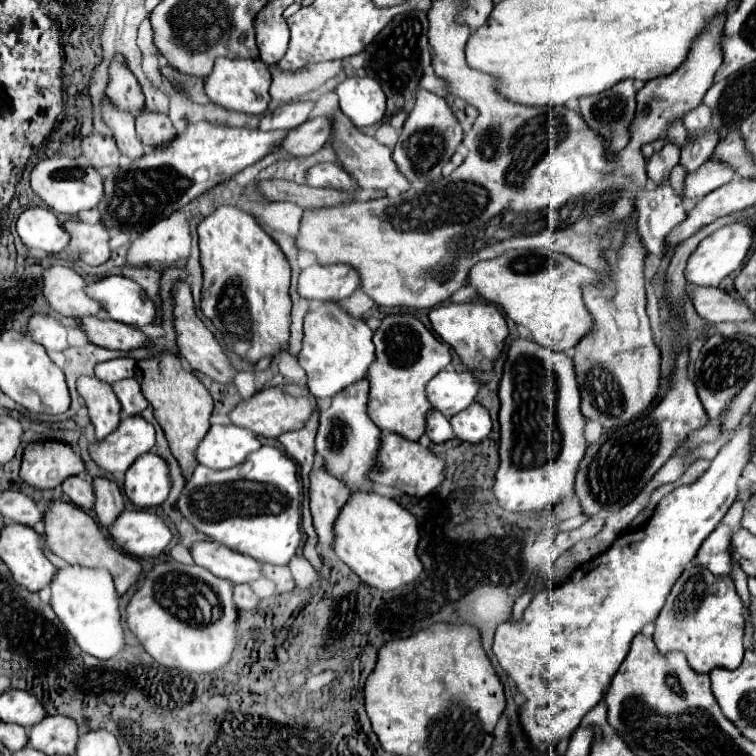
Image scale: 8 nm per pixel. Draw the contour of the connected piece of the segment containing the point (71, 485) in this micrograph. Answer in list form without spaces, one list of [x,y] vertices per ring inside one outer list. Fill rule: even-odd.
[[[68,477],[68,481],[62,481],[62,491],[64,495],[80,509],[88,511],[94,505],[94,493],[92,493],[92,483],[82,477]]]

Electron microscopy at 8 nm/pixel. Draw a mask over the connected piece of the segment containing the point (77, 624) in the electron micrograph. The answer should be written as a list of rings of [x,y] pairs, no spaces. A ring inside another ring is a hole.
[[[66,565],[58,569],[50,583],[50,605],[84,653],[98,659],[110,659],[124,649],[118,593],[106,569],[90,569],[84,565]]]

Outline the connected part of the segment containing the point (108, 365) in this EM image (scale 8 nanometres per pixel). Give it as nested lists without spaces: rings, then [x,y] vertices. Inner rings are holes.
[[[130,357],[110,359],[110,361],[96,365],[96,377],[106,381],[106,383],[114,383],[114,381],[120,381],[120,379],[134,377],[134,367],[136,367],[136,361],[130,359]]]

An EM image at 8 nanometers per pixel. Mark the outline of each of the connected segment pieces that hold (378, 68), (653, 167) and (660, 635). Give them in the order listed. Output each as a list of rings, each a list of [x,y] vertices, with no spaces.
[[[410,11],[394,17],[386,29],[364,49],[364,71],[374,77],[388,97],[388,111],[392,115],[404,107],[412,109],[418,81],[424,69],[430,65],[430,43],[428,43],[428,17],[422,11]]]
[[[666,143],[658,153],[654,153],[650,159],[648,159],[648,165],[646,165],[646,171],[648,171],[648,177],[660,185],[662,181],[668,179],[672,167],[680,161],[680,149],[678,145],[674,143]]]
[[[694,565],[686,567],[656,619],[654,643],[658,651],[682,651],[696,673],[710,673],[716,667],[736,669],[744,657],[742,637],[744,615],[734,581],[730,577],[714,577],[710,571]]]

